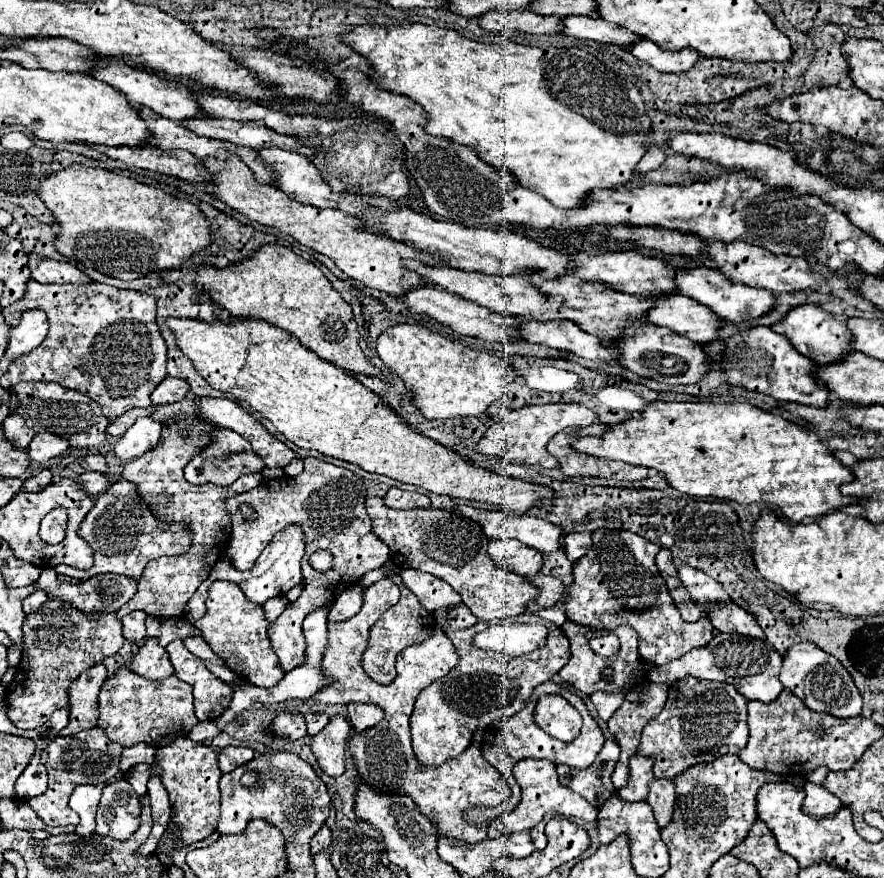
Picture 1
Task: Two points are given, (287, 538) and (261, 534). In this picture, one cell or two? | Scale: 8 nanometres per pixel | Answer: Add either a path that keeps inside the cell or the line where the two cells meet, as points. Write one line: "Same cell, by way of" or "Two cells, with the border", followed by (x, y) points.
Two cells, with the border (256, 561), (276, 533), (279, 533), (283, 528), (289, 527), (291, 524), (296, 524), (302, 526), (305, 533), (305, 553), (301, 563)

